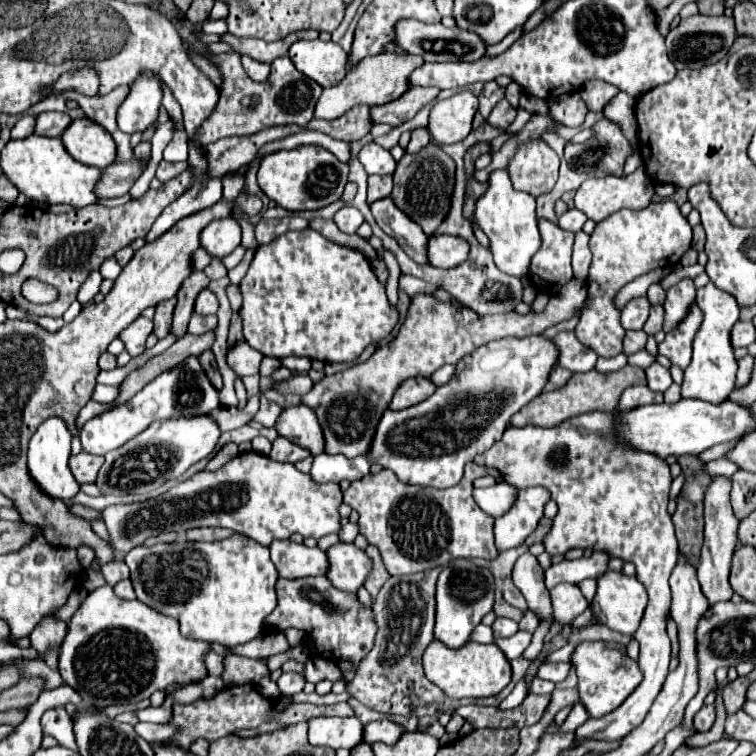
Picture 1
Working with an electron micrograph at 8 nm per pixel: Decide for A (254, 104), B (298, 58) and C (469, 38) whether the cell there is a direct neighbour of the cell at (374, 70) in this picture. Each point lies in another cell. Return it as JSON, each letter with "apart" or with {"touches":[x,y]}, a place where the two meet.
{"A":{"touches":[316,103]},"B":{"touches":[340,81]},"C":{"touches":[417,55]}}

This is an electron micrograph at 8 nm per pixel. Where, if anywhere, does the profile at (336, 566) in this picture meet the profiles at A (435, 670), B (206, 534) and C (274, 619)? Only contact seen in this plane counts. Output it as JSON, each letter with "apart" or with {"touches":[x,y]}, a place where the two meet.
{"A":"apart","B":"apart","C":{"touches":[337,588]}}

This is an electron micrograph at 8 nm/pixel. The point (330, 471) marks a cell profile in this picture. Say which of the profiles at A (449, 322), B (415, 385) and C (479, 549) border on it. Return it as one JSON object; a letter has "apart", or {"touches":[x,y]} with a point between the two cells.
{"A":{"touches":[344,455]},"B":"apart","C":{"touches":[362,477]}}

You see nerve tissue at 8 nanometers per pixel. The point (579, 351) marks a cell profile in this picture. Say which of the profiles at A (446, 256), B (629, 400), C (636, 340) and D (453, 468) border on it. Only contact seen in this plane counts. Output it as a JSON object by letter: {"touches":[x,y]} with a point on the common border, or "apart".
{"A":"apart","B":"apart","C":"apart","D":{"touches":[556,350]}}

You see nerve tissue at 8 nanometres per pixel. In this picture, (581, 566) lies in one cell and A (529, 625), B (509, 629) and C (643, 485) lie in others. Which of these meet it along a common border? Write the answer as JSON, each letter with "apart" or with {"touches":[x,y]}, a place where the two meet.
{"A":"apart","B":"apart","C":{"touches":[602,551]}}

